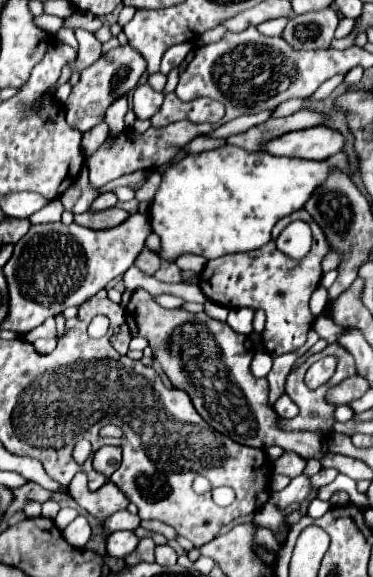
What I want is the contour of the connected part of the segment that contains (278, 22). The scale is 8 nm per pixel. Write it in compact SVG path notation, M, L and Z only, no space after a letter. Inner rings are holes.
M273 18L273 20L267 20L267 22L259 24L257 30L263 32L265 36L281 36L285 24L287 24L287 18Z

